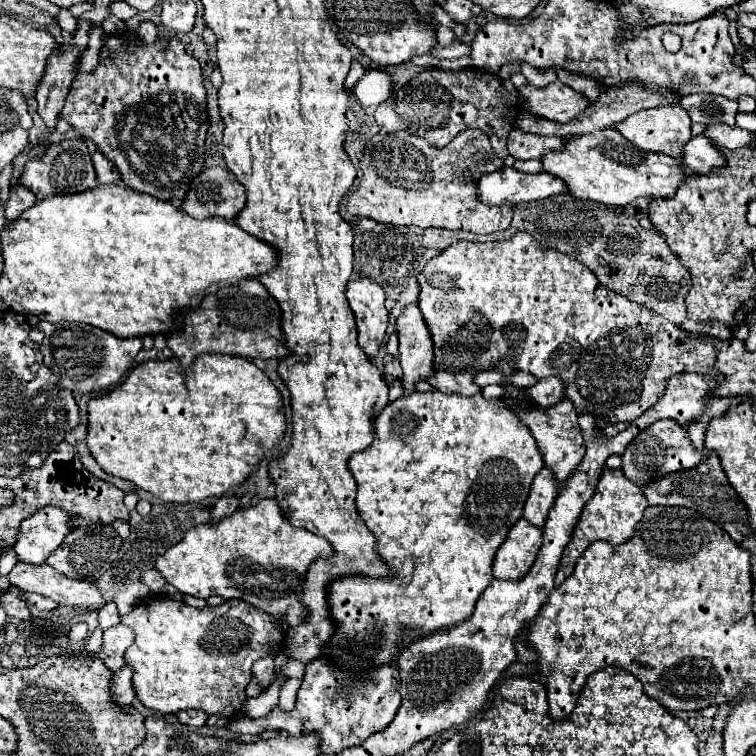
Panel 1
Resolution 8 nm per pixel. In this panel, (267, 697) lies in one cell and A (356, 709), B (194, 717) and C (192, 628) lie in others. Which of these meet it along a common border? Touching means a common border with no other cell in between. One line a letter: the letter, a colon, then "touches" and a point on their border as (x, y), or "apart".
A: touches (261, 716)
B: apart
C: touches (242, 705)

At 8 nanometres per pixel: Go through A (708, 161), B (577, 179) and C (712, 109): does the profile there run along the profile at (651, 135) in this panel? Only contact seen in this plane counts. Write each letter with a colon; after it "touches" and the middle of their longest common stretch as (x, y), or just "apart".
A: touches (684, 147)
B: touches (644, 149)
C: touches (689, 117)

